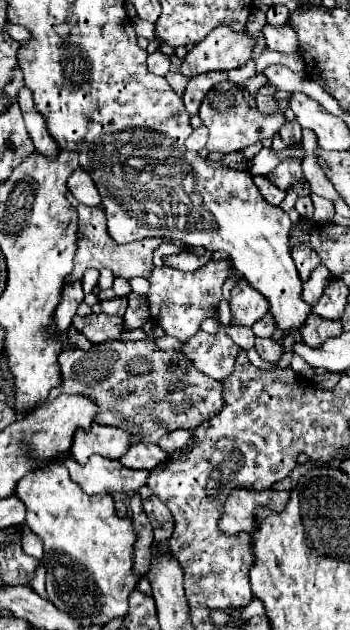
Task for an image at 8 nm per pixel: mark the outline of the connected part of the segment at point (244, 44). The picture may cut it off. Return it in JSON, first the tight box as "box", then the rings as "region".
{"box":[179,25,255,77],"region":[[[221,25],[213,29],[201,43],[189,49],[179,71],[185,77],[197,77],[209,71],[229,71],[247,63],[253,47],[255,39],[249,37],[247,31],[237,33]]]}

